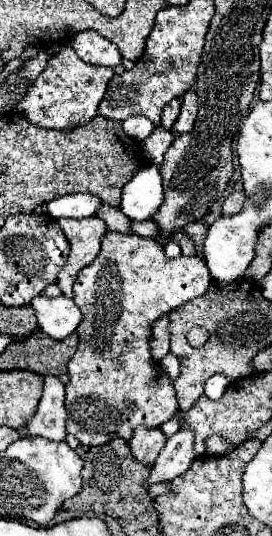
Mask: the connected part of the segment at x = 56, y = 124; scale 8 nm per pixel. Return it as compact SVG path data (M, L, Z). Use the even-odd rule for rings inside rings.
M68 46L62 54L56 54L48 60L44 72L40 74L38 82L34 84L34 90L26 94L22 100L22 106L18 106L18 112L32 124L38 124L42 128L76 128L86 122L90 122L98 112L98 104L106 94L106 86L110 78L114 76L114 70L104 66L94 66L88 62L82 62L78 54Z

